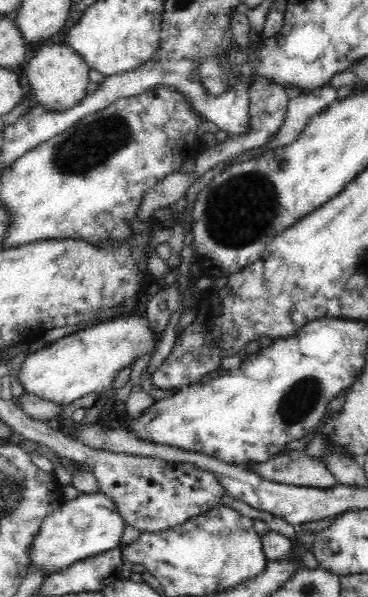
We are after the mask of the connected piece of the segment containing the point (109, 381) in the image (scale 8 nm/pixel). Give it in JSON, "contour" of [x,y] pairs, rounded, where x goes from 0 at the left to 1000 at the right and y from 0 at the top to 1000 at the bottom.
{"contour":[[[364,523],[345,529],[307,526],[299,533],[188,556],[68,596],[49,638],[68,648],[68,658],[95,660],[171,683],[245,660],[302,667],[318,626],[345,613],[356,616],[391,595],[410,600],[440,558],[405,544],[397,523]]]}

